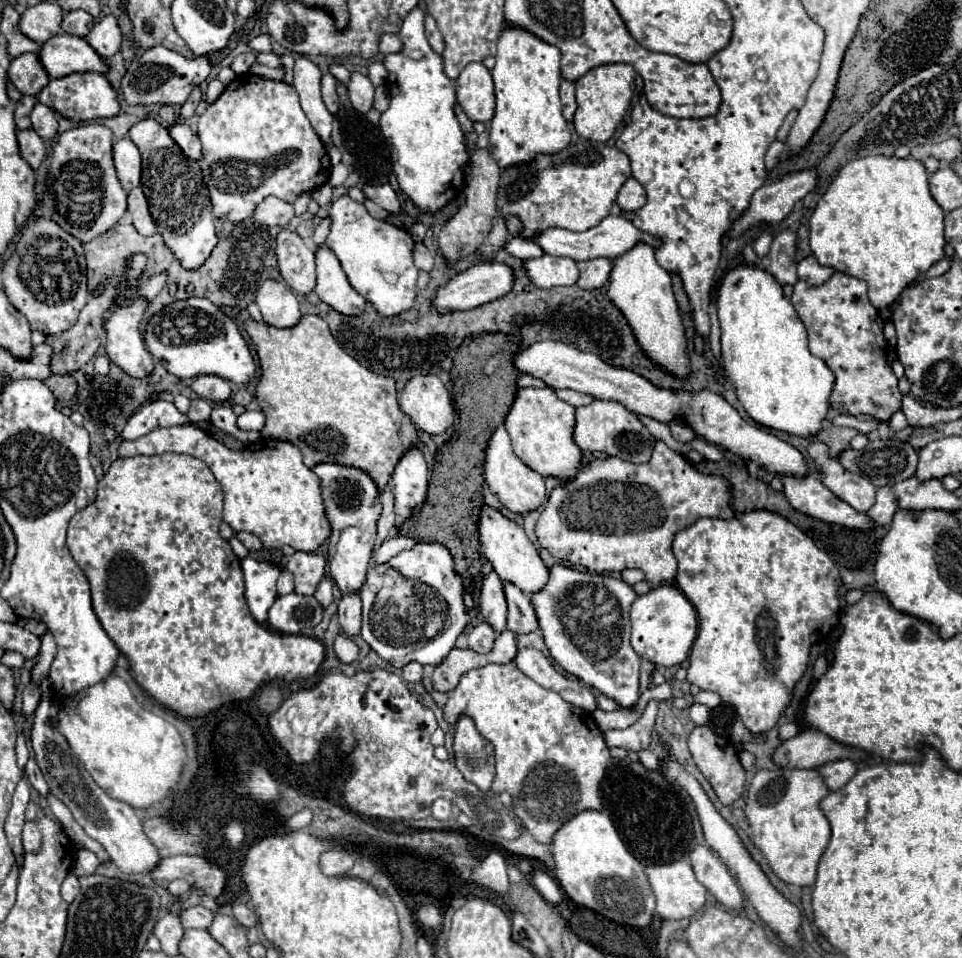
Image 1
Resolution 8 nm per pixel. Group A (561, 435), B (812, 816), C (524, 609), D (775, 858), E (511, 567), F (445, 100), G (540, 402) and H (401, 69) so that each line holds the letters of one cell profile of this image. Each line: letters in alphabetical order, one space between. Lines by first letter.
A G
B D
C
E
F H

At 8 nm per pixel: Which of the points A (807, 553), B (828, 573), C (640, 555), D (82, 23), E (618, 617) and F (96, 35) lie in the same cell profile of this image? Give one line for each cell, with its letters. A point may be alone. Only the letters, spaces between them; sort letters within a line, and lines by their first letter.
A B
C
D
E
F

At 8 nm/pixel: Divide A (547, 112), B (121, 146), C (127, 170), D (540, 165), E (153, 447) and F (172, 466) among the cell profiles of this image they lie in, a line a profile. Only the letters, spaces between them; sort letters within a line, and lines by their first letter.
A
B C
D
E
F

